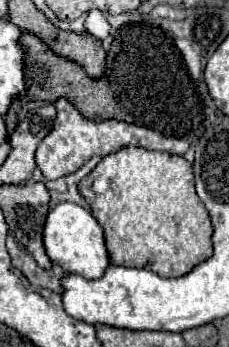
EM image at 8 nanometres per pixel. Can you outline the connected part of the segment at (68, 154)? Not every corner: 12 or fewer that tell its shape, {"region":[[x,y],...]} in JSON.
{"region":[[66,98],[36,150],[48,180],[124,146],[184,156],[182,138],[120,120],[92,122]]}

